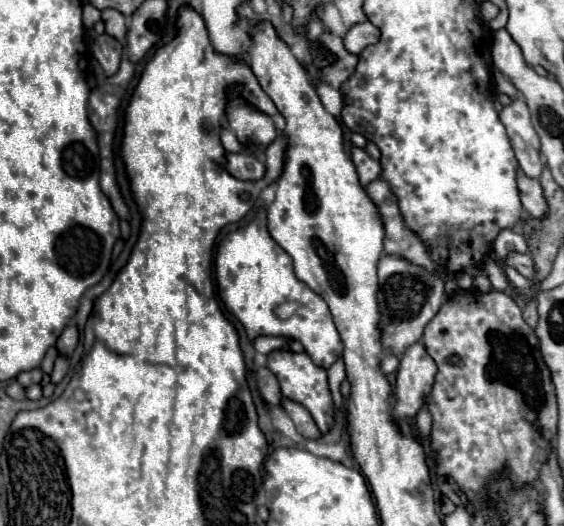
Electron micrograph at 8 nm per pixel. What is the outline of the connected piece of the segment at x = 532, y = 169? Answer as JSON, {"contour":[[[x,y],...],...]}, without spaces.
{"contour":[[[516,99],[512,101],[512,105],[504,107],[500,111],[500,121],[508,131],[520,169],[524,171],[524,175],[538,179],[544,169],[542,157],[540,157],[540,139],[530,123],[530,113],[524,99]]]}

